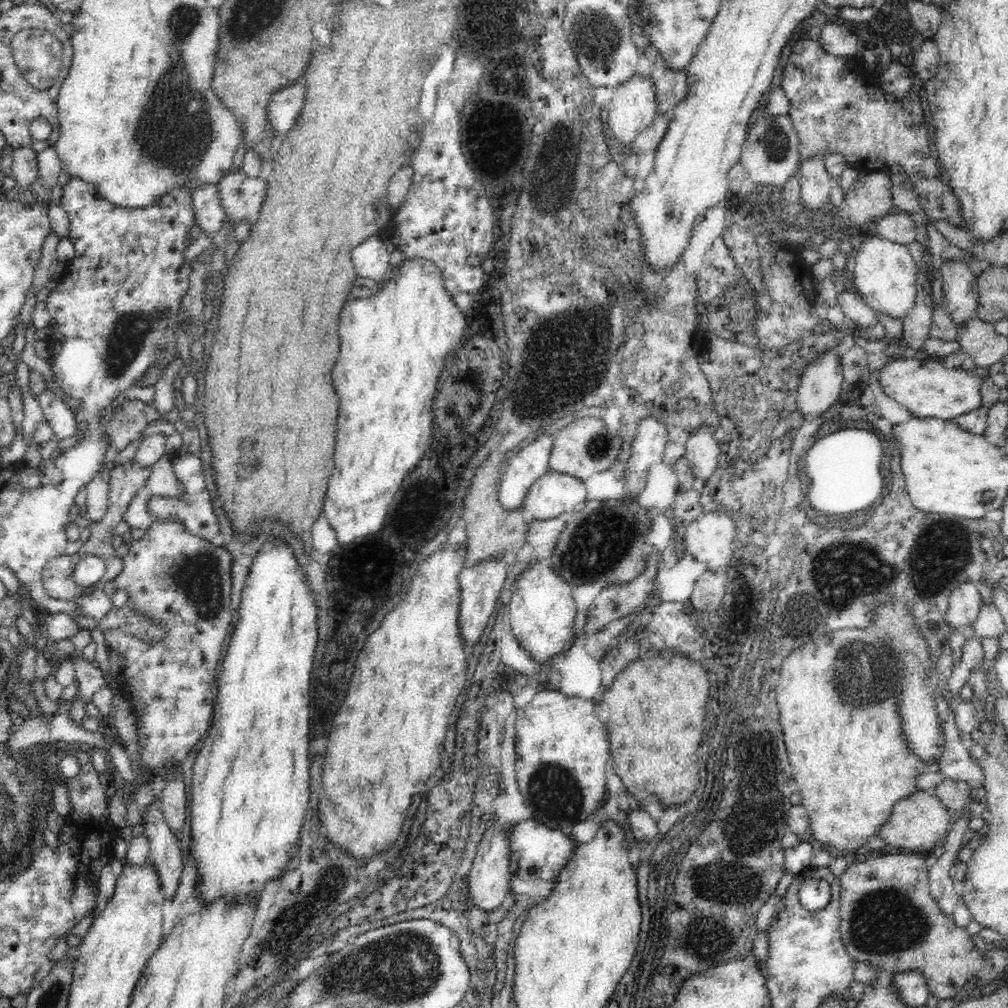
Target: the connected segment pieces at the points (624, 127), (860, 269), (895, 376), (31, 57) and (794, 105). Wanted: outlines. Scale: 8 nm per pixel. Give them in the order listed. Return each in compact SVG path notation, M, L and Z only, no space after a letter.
M636 73L616 90L614 100L610 102L608 126L620 144L628 145L655 119L656 86L650 76L643 77Z
M874 234L870 238L862 238L861 248L853 258L853 271L857 292L864 304L876 313L885 314L893 319L902 319L912 310L916 298L916 266L905 246Z
M894 359L880 370L879 384L886 396L893 398L907 412L918 418L940 418L953 421L982 407L982 379L969 369L946 368L942 363L926 359Z
M25 29L12 40L13 59L25 79L38 90L49 89L60 78L63 44L44 29Z
M802 40L800 44L796 44L790 58L786 62L786 68L784 68L782 88L785 92L786 98L789 100L790 109L788 114L790 114L791 121L793 122L794 128L799 136L799 151L801 156L806 159L810 158L812 155L820 151L821 154L828 155L832 153L843 154L851 168L856 169L858 172L872 172L878 171L878 168L884 164L884 168L890 168L891 166L900 166L902 168L902 175L910 176L928 176L928 178L938 178L942 177L942 164L939 162L938 158L934 157L934 152L930 150L930 138L928 138L928 126L924 121L924 110L922 109L922 104L920 103L920 96L918 91L914 90L912 87L902 98L898 98L895 102L887 102L884 99L884 92L882 92L879 82L875 75L871 74L866 67L866 62L858 58L856 55L852 56L834 56L828 54L824 50L824 47L819 43L819 41L812 40Z

